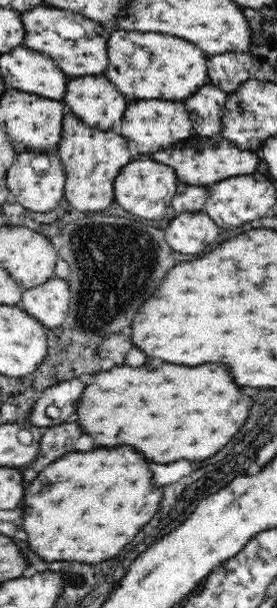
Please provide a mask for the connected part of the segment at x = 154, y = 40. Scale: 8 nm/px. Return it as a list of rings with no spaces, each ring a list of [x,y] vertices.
[[[115,30],[107,40],[109,64],[107,78],[127,96],[139,100],[184,101],[187,96],[207,80],[207,56],[201,48],[187,40],[175,36],[165,36],[159,32],[123,32]]]

